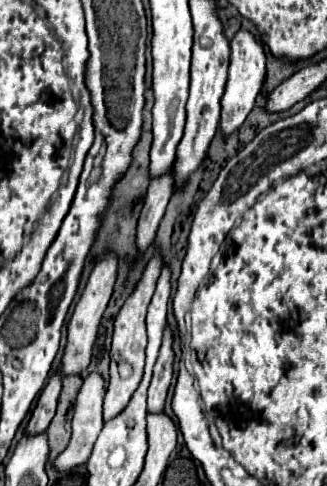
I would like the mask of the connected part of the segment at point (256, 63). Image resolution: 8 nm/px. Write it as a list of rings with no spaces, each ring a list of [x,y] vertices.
[[[238,32],[236,38],[230,42],[232,54],[230,54],[230,70],[228,70],[228,82],[226,82],[226,92],[220,100],[222,114],[220,114],[220,134],[226,138],[232,132],[236,132],[242,122],[246,120],[248,112],[252,110],[256,96],[262,88],[264,76],[266,76],[266,54],[264,48],[256,42],[256,38],[250,32]]]

